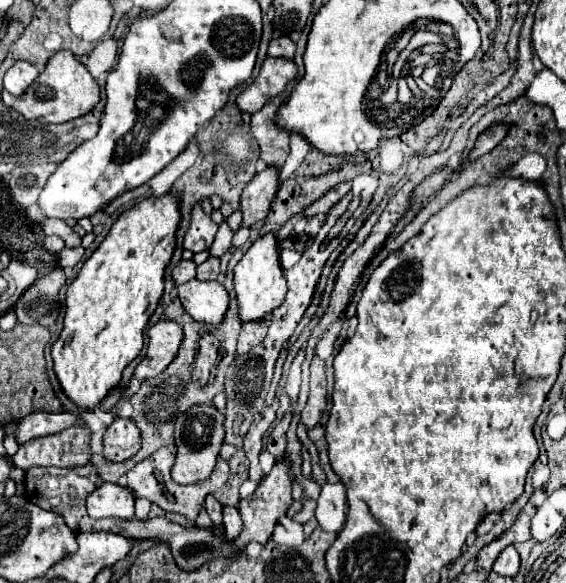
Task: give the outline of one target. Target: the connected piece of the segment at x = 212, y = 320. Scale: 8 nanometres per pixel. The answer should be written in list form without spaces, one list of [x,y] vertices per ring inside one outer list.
[[[191,280],[189,284],[177,286],[177,296],[183,304],[183,308],[193,316],[193,320],[201,324],[221,324],[225,318],[225,312],[229,308],[229,292],[223,288],[219,282],[201,282],[201,280]]]

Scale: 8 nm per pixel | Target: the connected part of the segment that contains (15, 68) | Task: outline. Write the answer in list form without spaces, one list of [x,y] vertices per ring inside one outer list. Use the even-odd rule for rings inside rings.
[[[19,60],[5,74],[5,90],[9,90],[13,96],[21,96],[21,92],[25,92],[25,88],[37,76],[39,76],[39,72],[37,72],[37,68],[31,62]]]

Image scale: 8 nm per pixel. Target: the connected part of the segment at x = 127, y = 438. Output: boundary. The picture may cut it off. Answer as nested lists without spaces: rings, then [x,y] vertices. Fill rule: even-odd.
[[[123,418],[113,420],[113,424],[107,428],[107,432],[103,436],[105,460],[125,462],[125,460],[133,458],[141,446],[139,438],[141,436],[137,432],[137,426],[131,420],[123,420]]]

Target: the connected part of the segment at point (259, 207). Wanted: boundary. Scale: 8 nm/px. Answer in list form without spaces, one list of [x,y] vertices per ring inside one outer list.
[[[275,166],[265,168],[247,184],[241,196],[243,226],[253,226],[255,222],[267,216],[277,190],[279,190],[279,168]]]

